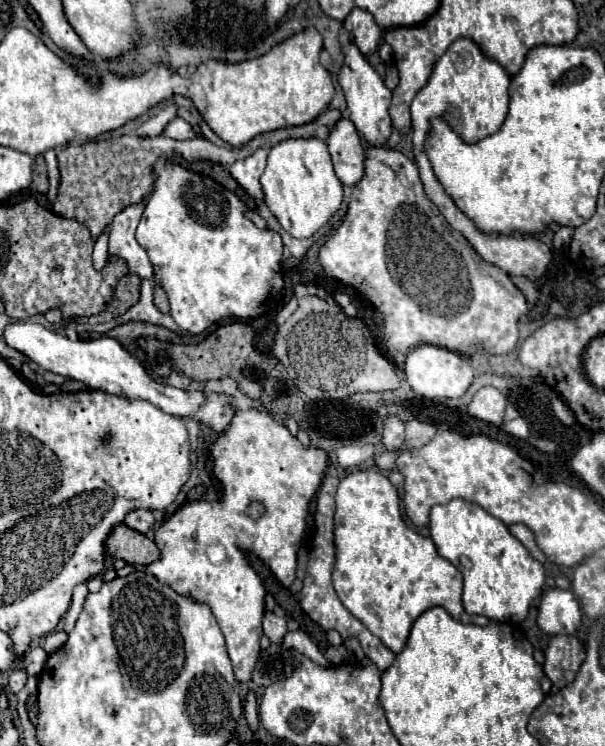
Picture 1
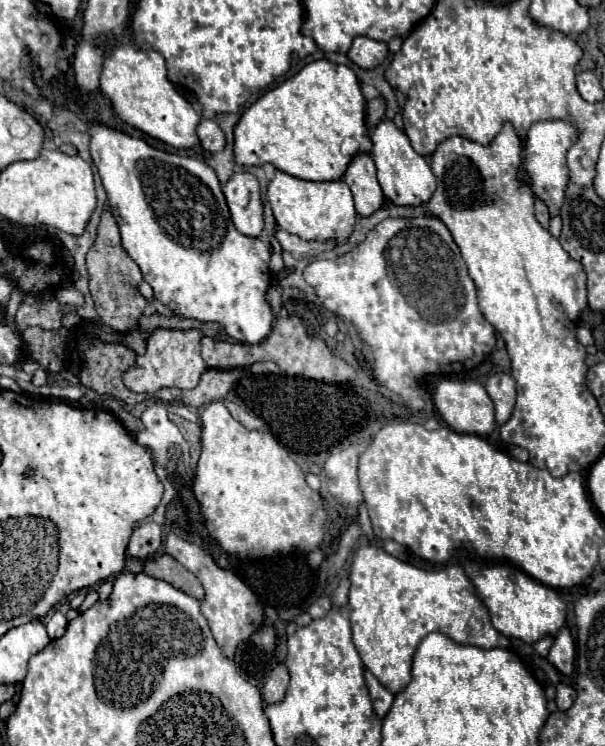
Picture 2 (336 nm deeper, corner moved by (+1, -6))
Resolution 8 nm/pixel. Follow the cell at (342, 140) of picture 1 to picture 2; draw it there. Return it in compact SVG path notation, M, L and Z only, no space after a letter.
M356 154L342 180L350 186L354 194L354 206L360 216L370 216L382 206L384 194L376 180L376 168L370 154Z

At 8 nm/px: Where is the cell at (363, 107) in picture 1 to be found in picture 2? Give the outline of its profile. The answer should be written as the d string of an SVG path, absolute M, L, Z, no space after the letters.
M380 120L380 124L370 132L372 140L372 160L378 170L378 182L386 198L390 198L396 206L420 206L424 204L432 192L436 190L436 178L428 166L428 162L410 146L408 136L392 124L392 120Z

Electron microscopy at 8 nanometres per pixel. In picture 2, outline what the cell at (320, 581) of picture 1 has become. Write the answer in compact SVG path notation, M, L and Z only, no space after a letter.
M364 670L364 678L366 678L368 690L370 690L370 698L372 698L372 702L374 702L374 710L376 710L376 714L378 714L380 718L384 718L384 714L386 714L388 708L392 706L394 694L392 694L388 688L384 688L370 670Z

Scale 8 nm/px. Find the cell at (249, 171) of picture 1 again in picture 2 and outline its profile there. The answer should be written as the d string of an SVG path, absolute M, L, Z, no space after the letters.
M250 172L232 174L222 190L238 232L244 236L258 236L264 228L264 204L256 176Z

